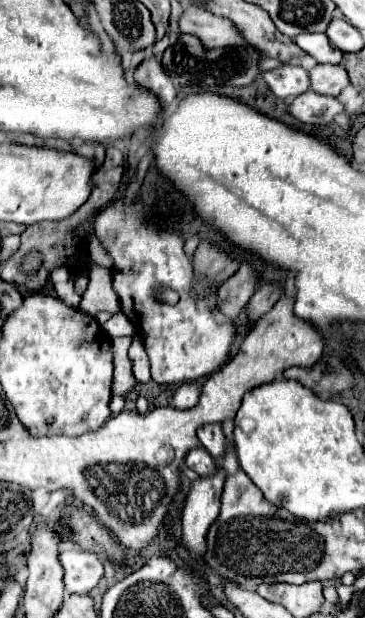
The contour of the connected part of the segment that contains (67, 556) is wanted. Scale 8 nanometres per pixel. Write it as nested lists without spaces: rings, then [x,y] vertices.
[[[68,543],[60,551],[60,563],[64,567],[64,587],[68,593],[88,593],[98,585],[104,565],[94,553],[86,553],[74,543]]]

